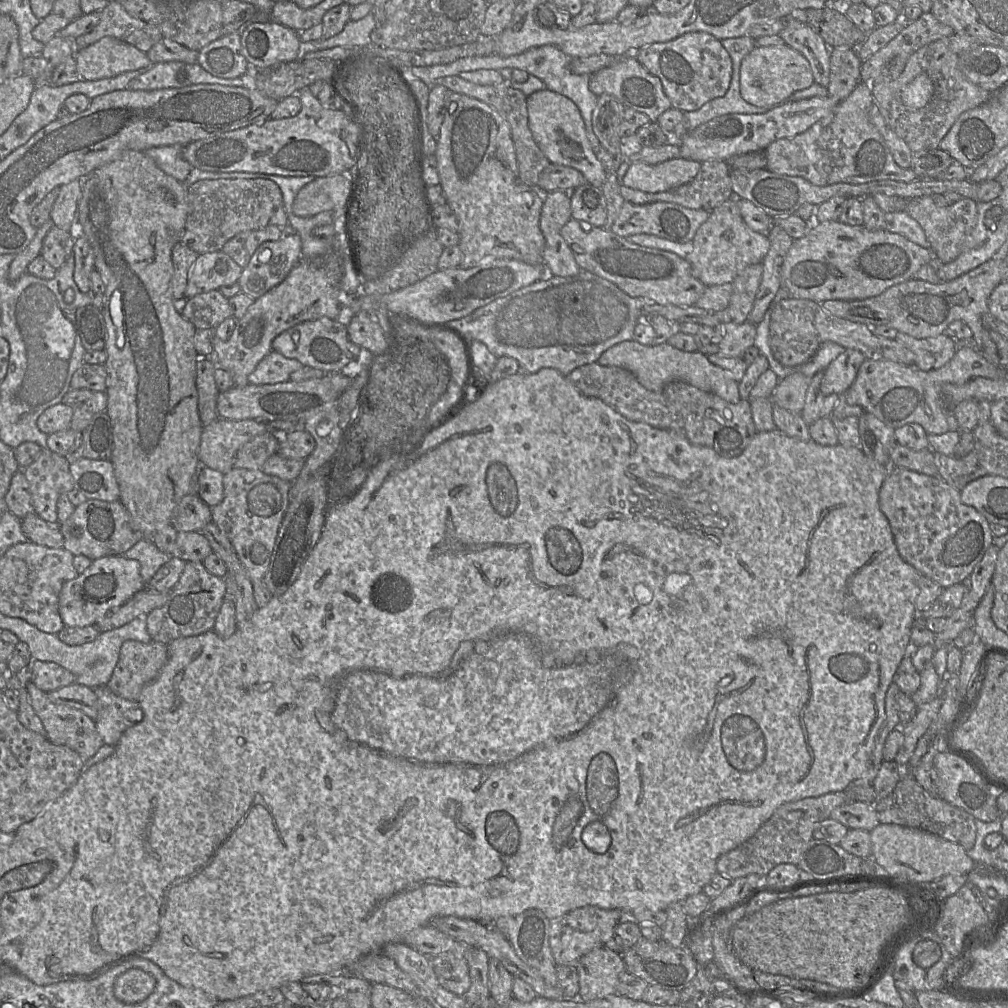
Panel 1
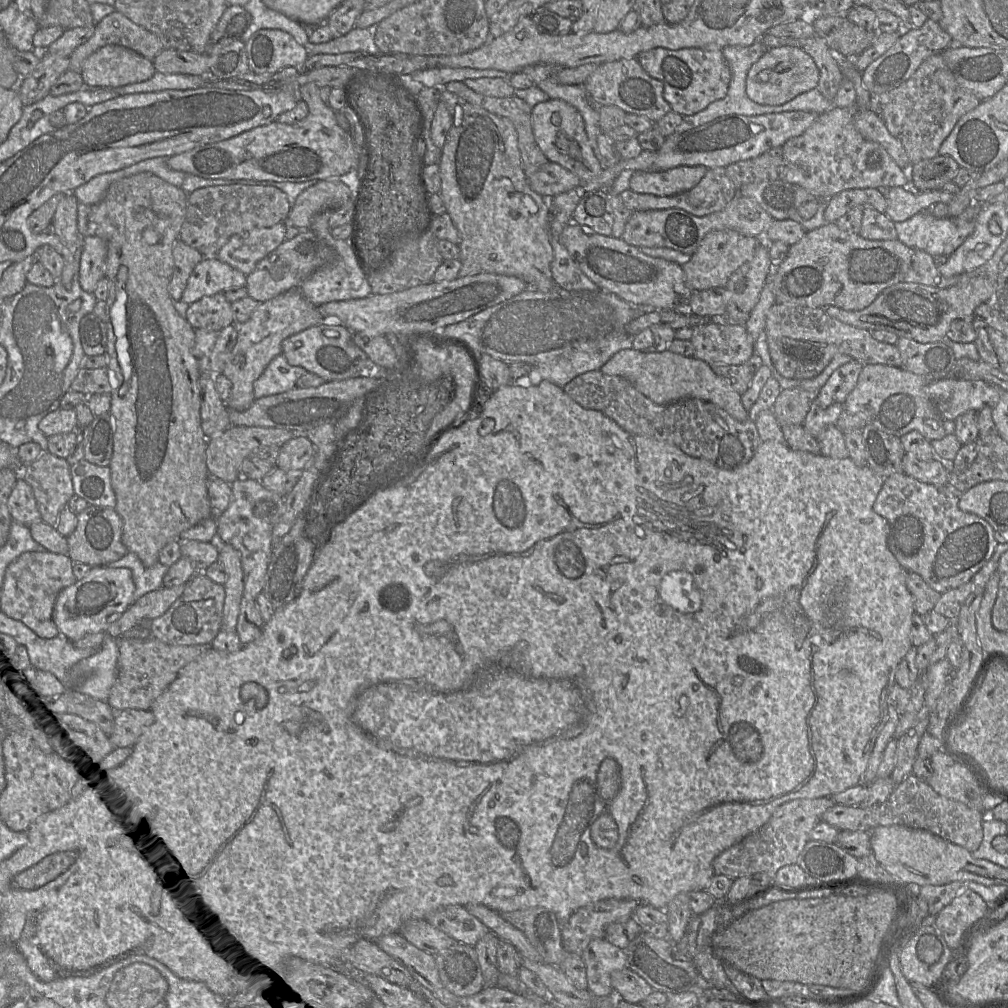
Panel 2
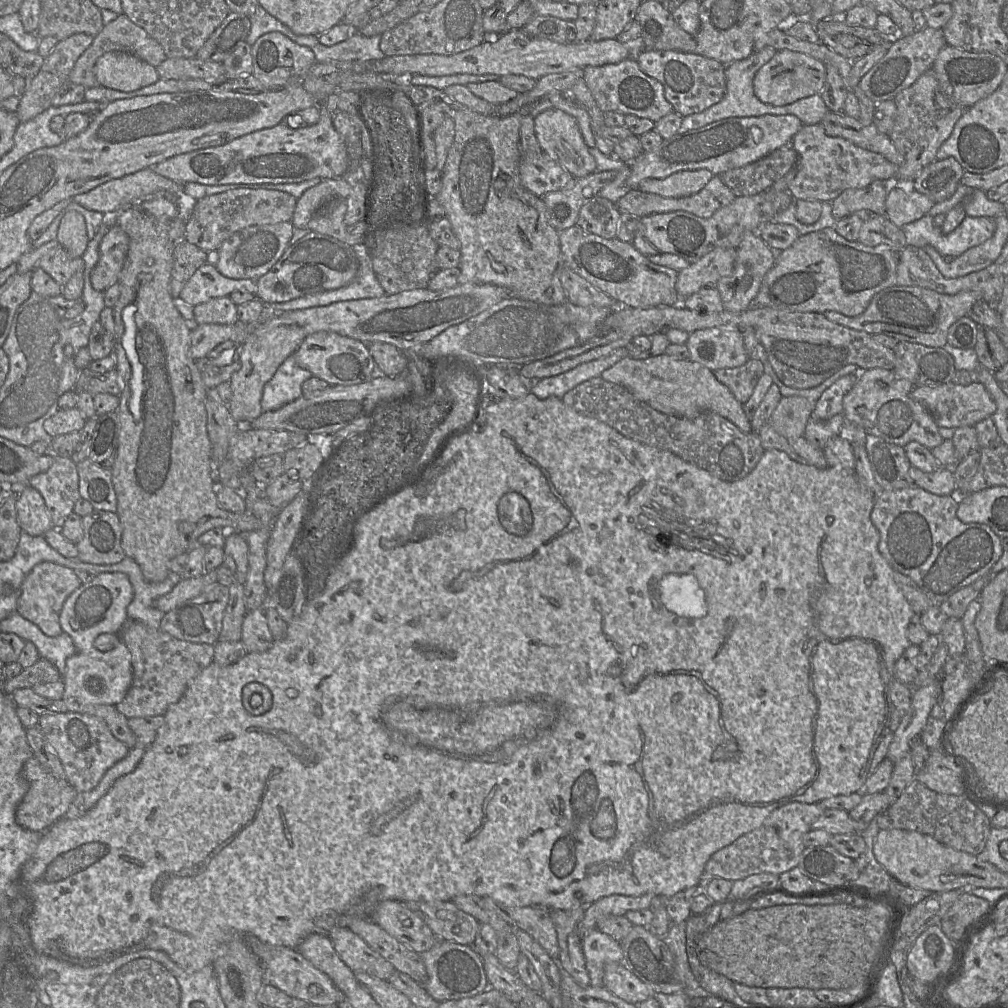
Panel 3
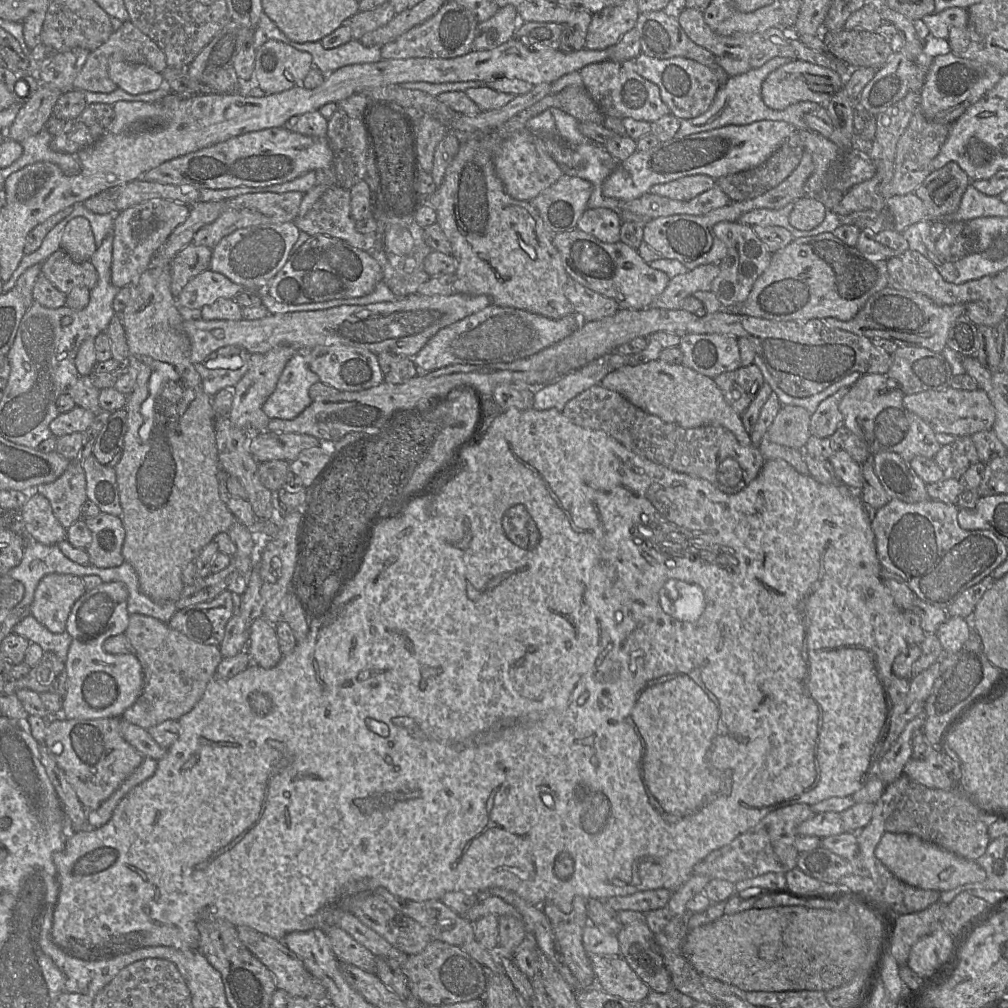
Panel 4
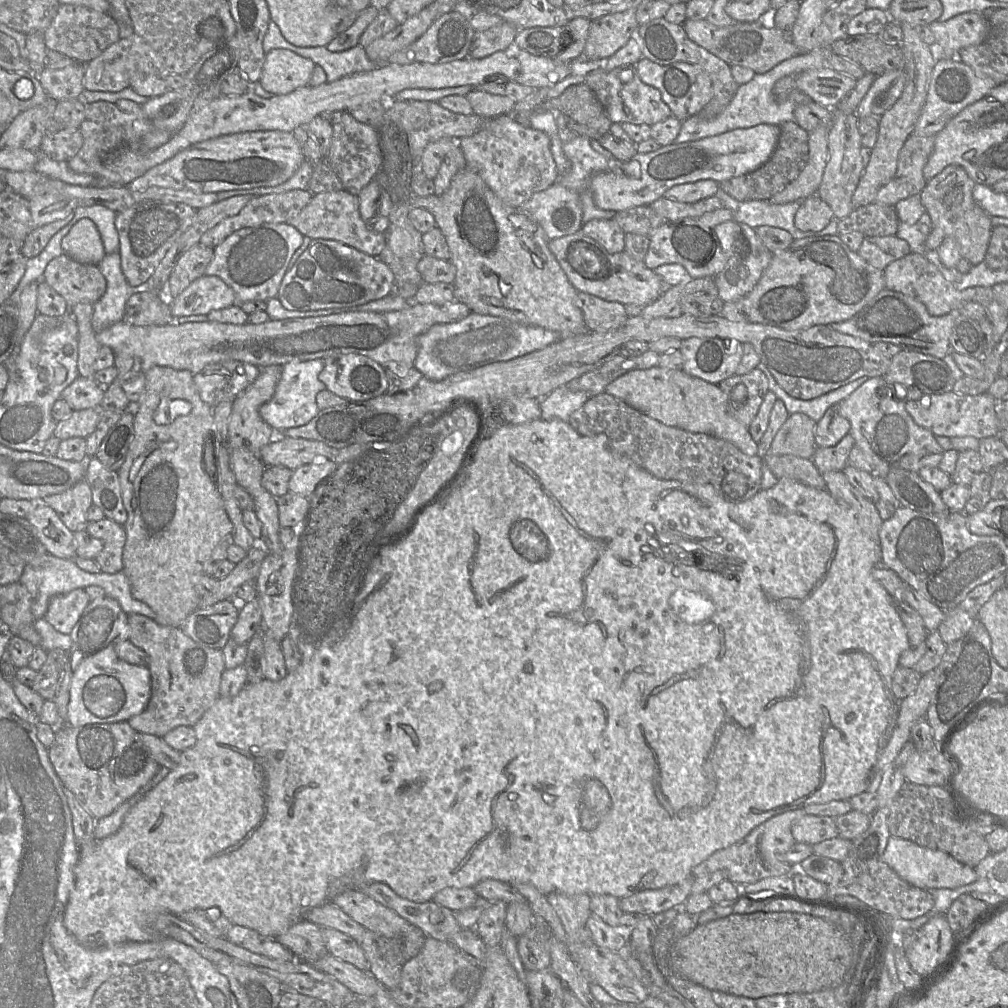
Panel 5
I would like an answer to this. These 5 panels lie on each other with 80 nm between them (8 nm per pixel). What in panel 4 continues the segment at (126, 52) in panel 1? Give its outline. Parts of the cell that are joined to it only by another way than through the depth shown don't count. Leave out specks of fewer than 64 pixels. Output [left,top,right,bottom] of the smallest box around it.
[108,61,164,95]

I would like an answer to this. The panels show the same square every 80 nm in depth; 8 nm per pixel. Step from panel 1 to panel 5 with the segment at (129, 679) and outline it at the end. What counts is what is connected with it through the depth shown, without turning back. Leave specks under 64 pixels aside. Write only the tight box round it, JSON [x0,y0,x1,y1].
[127,614,225,738]

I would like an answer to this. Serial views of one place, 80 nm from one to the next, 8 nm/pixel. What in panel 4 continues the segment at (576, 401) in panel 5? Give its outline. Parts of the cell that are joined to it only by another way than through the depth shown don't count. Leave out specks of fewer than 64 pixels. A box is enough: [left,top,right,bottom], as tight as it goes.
[533,358,609,411]

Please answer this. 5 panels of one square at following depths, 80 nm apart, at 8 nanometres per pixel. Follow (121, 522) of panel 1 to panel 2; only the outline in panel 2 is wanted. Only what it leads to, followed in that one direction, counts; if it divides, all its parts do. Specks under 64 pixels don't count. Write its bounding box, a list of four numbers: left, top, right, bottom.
[66,505,128,567]

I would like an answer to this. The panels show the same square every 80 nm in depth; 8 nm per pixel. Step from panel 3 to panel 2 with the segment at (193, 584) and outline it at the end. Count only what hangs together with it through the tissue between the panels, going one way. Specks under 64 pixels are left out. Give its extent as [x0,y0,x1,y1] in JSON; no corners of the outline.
[106,584,185,637]

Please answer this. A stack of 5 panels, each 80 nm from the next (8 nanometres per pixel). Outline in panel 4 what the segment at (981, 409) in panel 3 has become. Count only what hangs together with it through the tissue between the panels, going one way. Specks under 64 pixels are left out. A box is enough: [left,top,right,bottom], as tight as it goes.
[904,387,996,436]

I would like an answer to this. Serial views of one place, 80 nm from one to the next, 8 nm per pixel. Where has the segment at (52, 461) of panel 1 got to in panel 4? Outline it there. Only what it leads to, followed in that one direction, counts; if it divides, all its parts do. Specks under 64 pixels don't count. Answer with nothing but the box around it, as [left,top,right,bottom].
[35,460,88,529]

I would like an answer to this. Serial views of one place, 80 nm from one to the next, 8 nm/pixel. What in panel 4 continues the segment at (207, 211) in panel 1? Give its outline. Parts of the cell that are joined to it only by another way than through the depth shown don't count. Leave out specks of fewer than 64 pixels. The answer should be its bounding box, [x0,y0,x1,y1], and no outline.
[192,191,304,249]

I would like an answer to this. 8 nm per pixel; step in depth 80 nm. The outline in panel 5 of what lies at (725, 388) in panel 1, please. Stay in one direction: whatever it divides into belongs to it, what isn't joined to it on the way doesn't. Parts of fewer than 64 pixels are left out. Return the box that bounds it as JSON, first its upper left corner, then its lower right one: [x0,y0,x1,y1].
[606,366,758,456]

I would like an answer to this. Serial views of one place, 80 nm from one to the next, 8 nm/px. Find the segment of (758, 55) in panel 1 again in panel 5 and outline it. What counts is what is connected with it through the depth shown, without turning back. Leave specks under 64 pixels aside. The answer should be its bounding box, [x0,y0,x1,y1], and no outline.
[772,68,856,109]

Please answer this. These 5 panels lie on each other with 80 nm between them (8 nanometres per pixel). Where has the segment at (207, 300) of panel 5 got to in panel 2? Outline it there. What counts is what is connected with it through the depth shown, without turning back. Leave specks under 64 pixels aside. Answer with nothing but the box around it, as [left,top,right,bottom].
[181,256,247,304]

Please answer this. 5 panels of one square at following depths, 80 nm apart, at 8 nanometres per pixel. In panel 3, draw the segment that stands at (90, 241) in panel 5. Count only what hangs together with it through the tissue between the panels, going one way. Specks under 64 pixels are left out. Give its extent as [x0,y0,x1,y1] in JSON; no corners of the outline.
[56,210,90,258]

